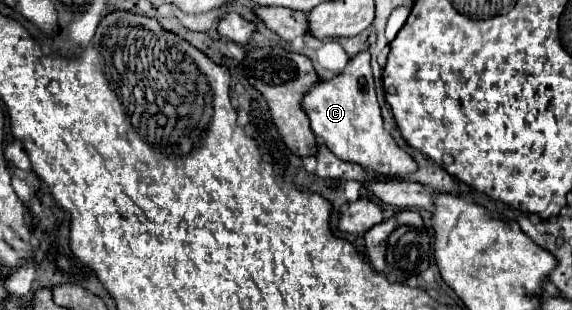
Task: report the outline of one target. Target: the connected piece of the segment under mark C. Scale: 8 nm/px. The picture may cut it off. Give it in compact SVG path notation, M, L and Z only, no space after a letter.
M370 52L352 56L346 68L330 80L318 80L302 98L302 108L310 118L314 134L342 160L356 162L368 172L382 176L406 176L414 172L416 162L394 142L384 128L380 106L374 92L374 78L370 70Z

